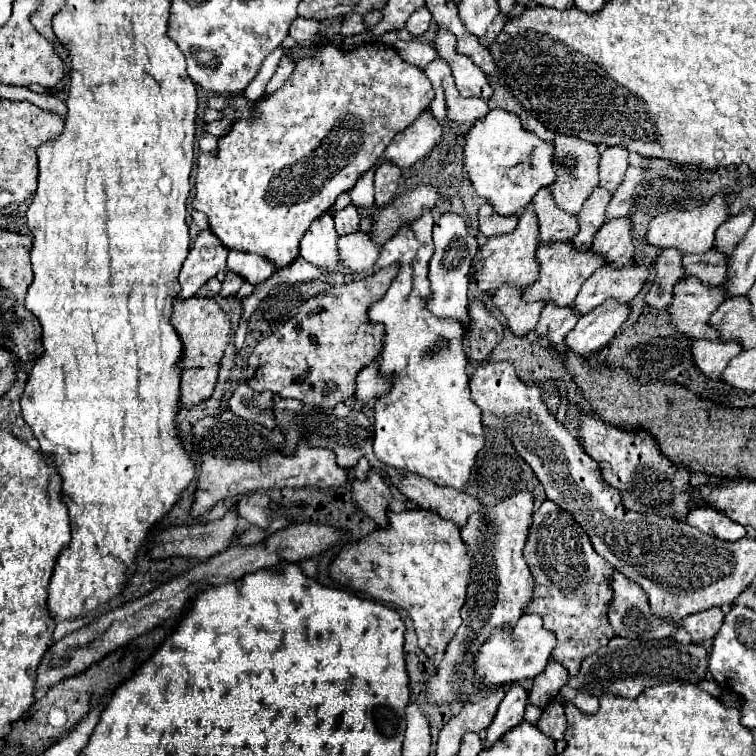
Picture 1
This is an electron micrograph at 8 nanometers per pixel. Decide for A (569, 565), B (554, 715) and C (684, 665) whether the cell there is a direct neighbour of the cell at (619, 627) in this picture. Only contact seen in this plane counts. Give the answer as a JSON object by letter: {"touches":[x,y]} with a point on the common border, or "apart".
{"A":{"touches":[609,604]},"B":"apart","C":{"touches":[642,639]}}

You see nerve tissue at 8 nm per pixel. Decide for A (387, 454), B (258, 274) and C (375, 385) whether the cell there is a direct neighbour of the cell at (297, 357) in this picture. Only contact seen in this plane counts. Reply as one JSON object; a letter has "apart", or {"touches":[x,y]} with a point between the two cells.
{"A":{"touches":[379,299]},"B":"apart","C":{"touches":[358,373]}}

